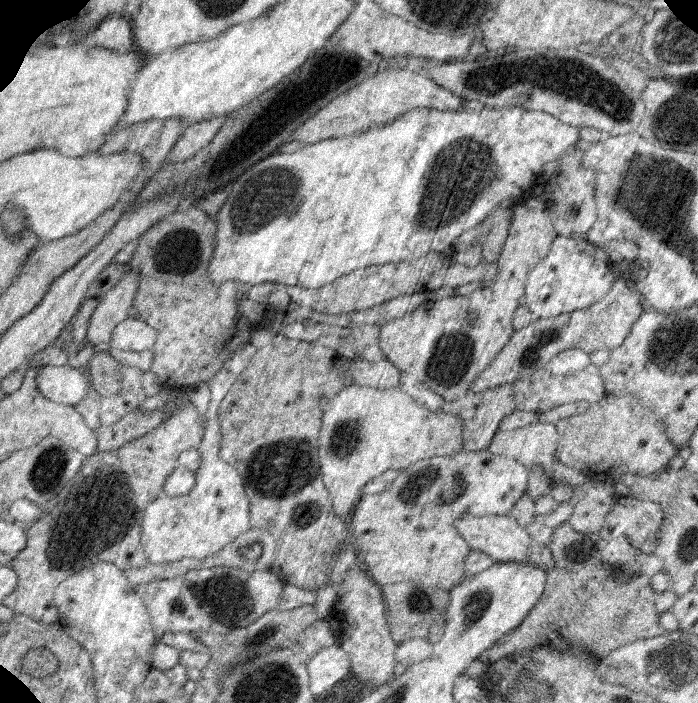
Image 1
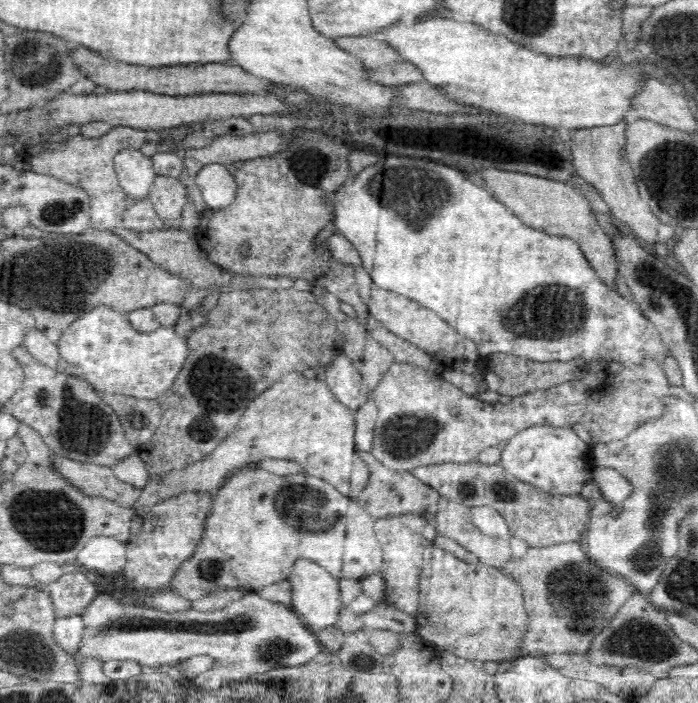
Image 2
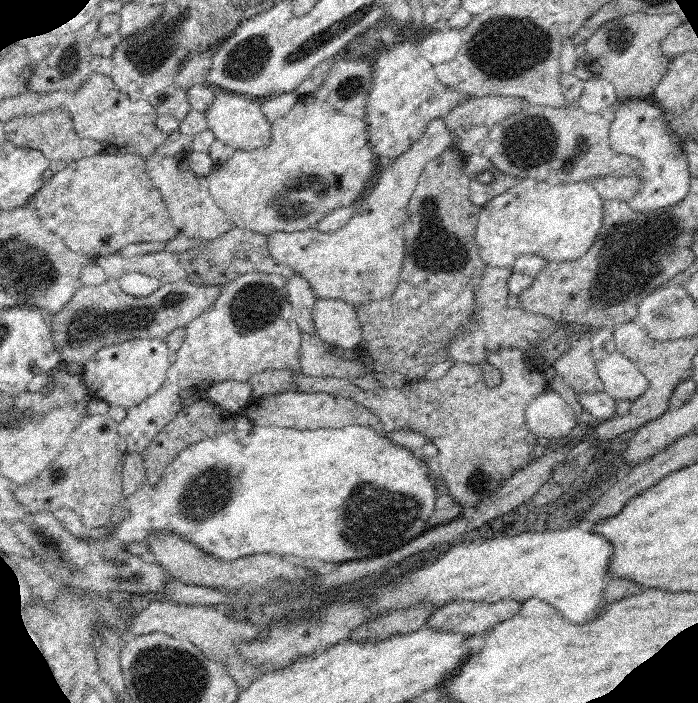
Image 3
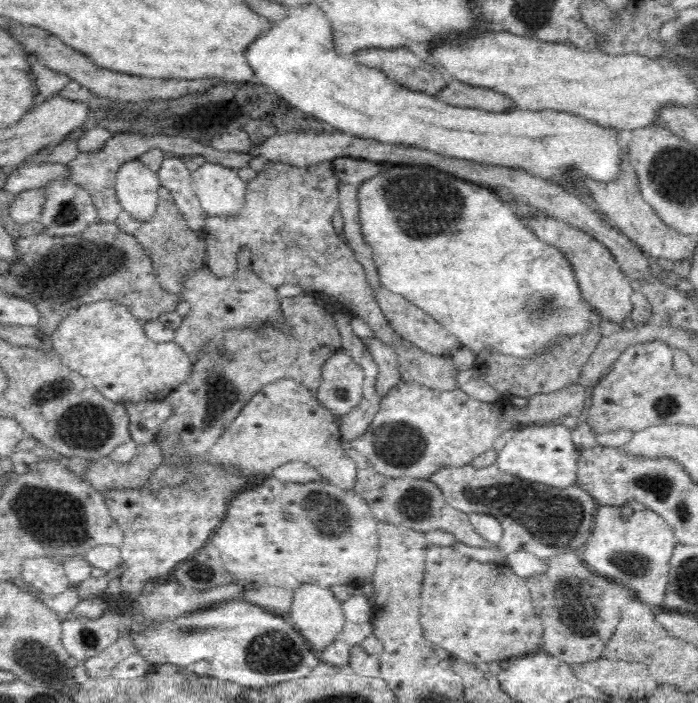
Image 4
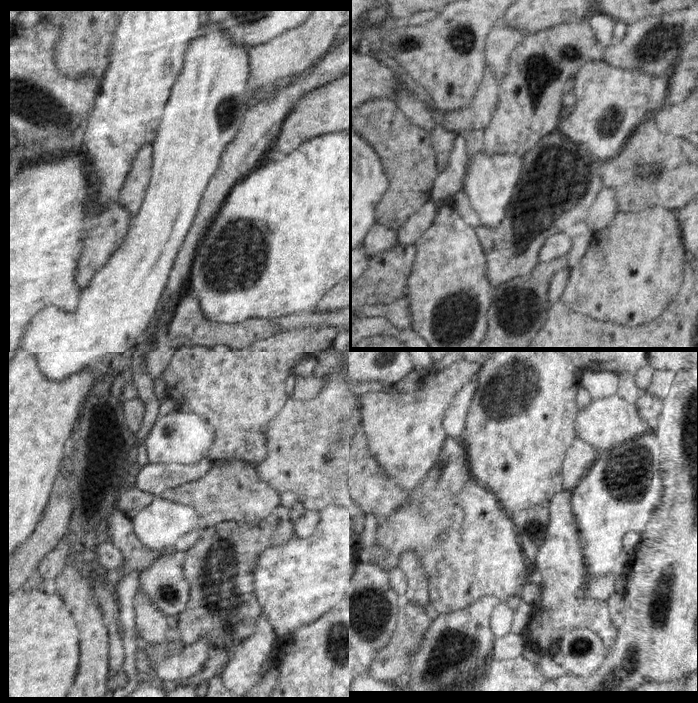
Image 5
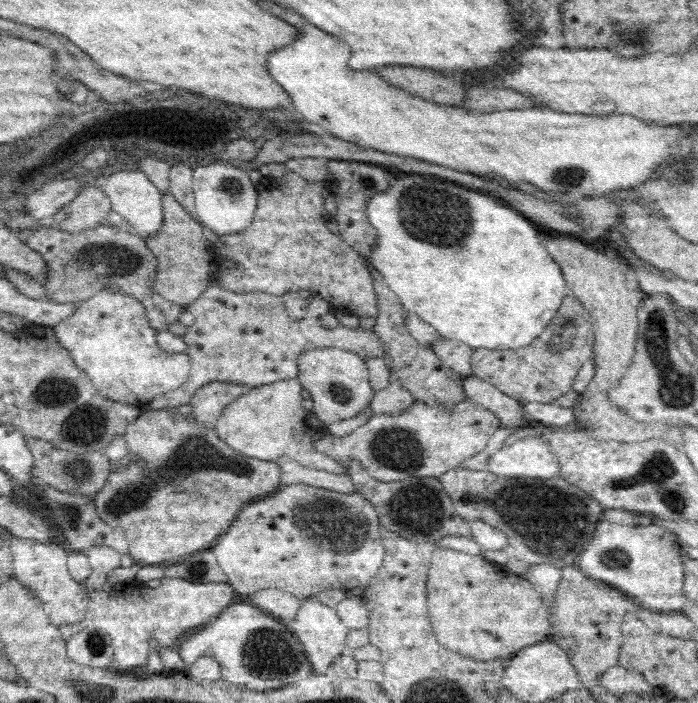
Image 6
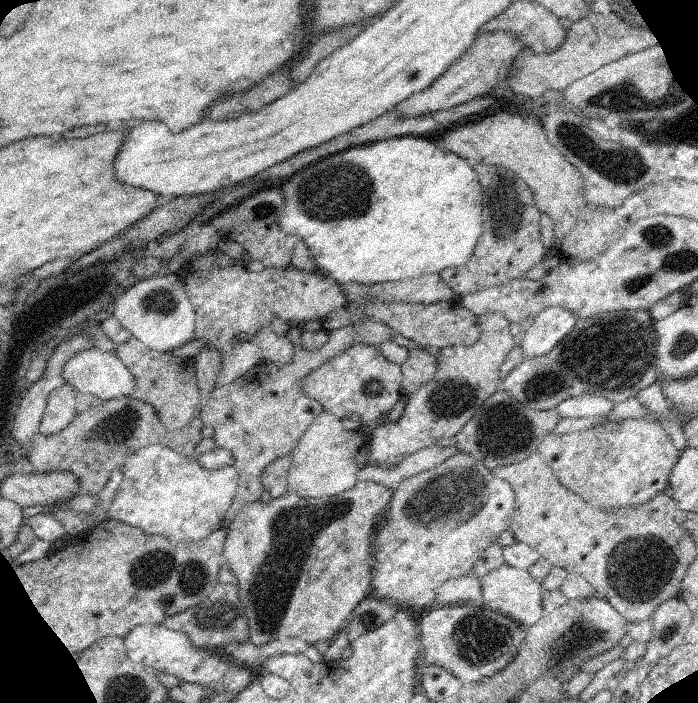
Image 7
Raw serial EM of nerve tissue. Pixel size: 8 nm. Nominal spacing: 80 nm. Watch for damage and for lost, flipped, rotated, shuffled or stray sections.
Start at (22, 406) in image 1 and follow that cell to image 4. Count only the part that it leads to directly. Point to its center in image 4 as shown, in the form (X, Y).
(96, 172)

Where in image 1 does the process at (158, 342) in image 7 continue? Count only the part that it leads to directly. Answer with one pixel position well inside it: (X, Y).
(132, 334)

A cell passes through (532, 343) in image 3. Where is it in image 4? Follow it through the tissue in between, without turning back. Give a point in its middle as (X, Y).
(242, 301)

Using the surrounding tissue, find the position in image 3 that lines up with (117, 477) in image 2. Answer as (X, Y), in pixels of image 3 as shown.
(474, 119)

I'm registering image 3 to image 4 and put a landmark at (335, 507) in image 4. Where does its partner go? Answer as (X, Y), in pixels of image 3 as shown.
(275, 214)

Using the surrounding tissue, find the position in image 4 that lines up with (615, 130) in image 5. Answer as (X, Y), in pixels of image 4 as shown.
(612, 567)

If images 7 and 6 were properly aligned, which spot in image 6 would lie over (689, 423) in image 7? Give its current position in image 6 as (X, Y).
(566, 623)

